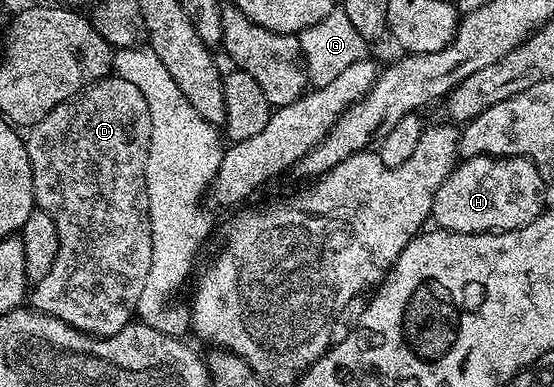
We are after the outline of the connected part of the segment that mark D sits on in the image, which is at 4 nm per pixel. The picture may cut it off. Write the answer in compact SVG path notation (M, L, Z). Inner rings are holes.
M110 73L97 83L92 83L80 95L60 103L43 121L28 128L25 148L31 161L33 174L33 201L40 210L46 211L55 221L55 229L59 229L59 253L55 253L55 265L51 265L51 273L43 277L31 291L31 307L35 311L43 311L46 315L63 321L87 335L100 337L119 333L128 323L134 322L139 296L143 293L143 285L147 282L147 273L151 273L151 217L149 216L149 198L147 197L147 157L149 156L149 138L151 137L151 109L147 109L147 100L143 93L131 85L131 81L123 81L115 73Z

